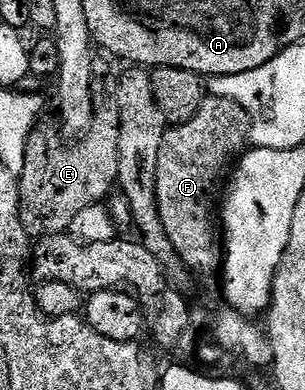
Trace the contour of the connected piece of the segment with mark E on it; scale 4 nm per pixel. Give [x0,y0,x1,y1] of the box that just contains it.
[19,104,119,238]

